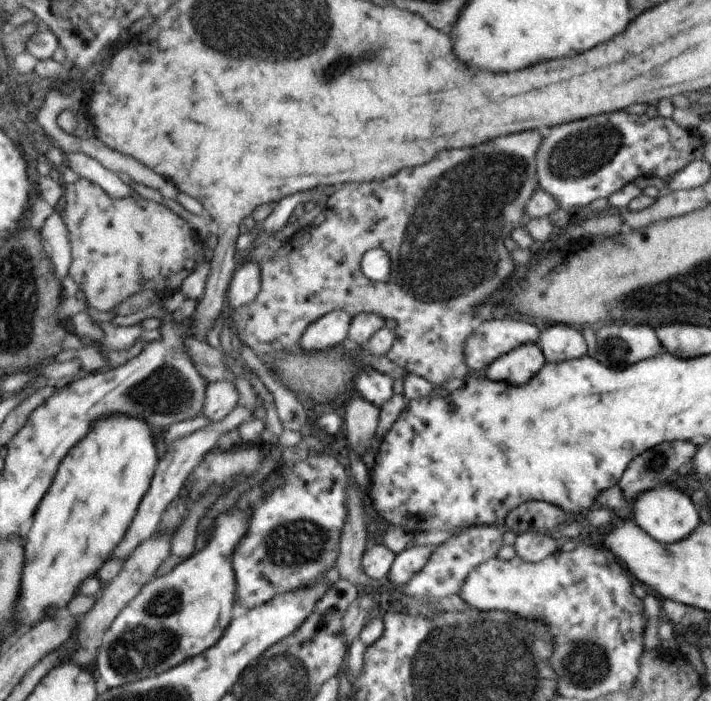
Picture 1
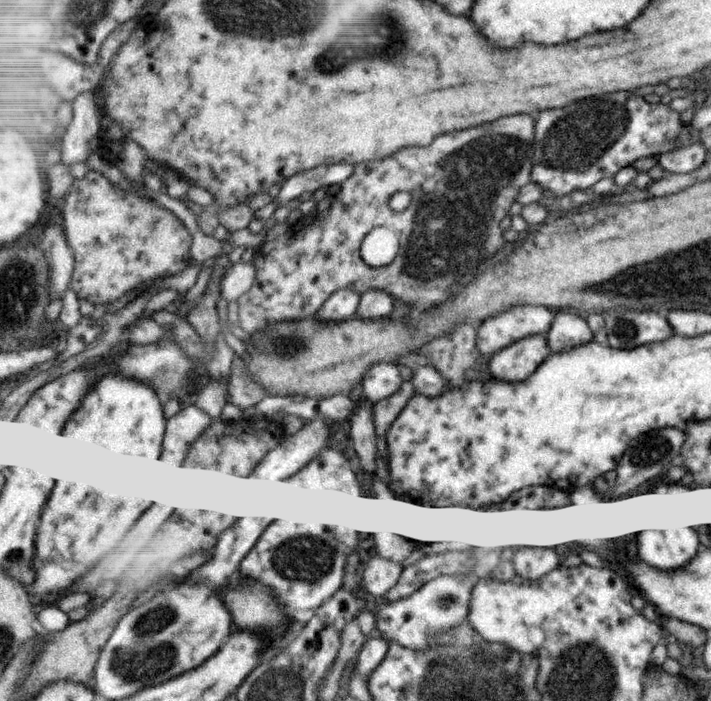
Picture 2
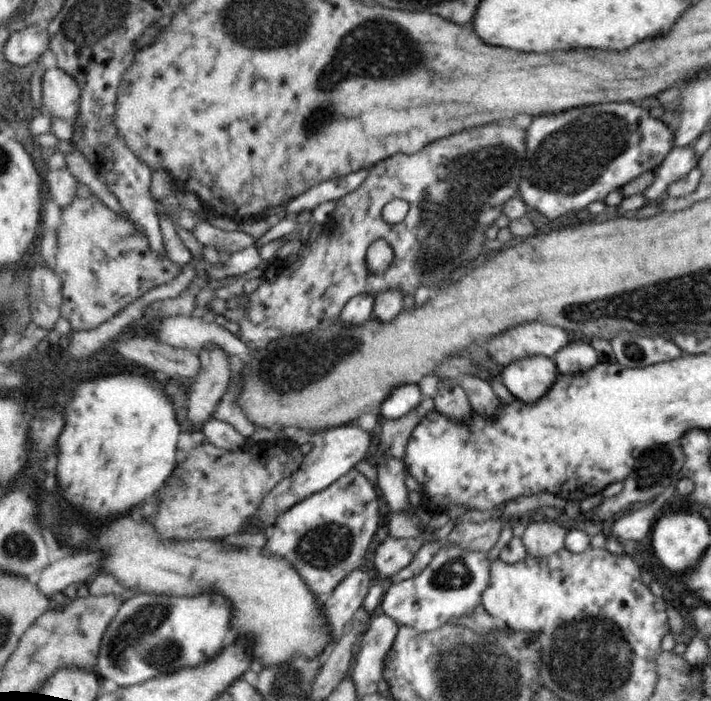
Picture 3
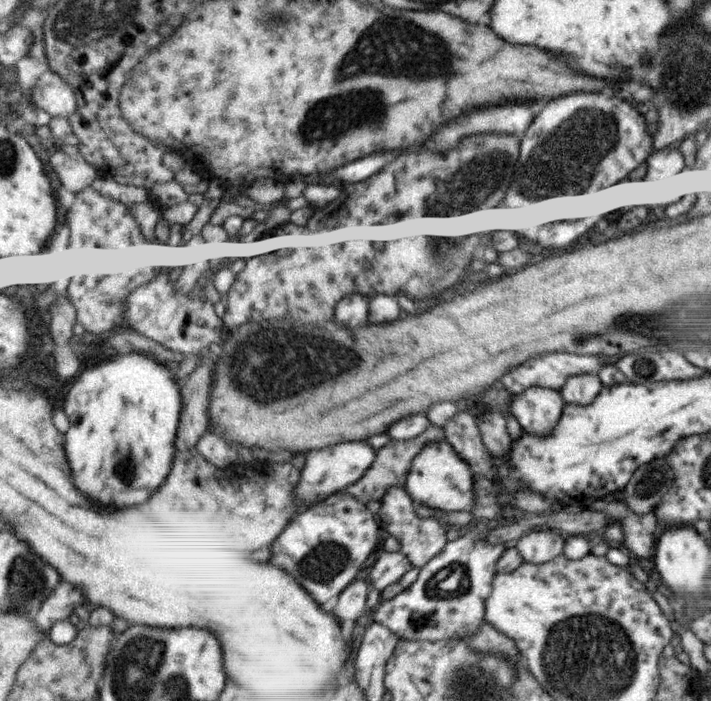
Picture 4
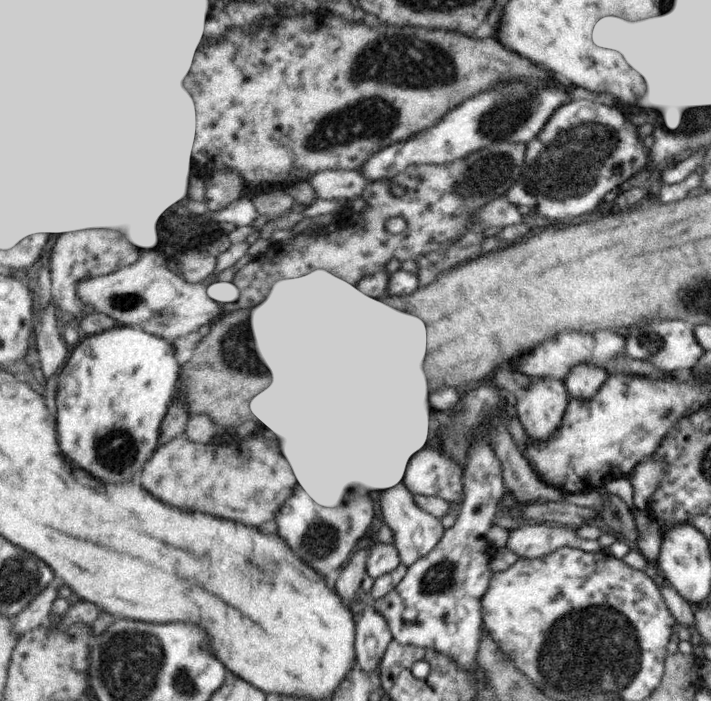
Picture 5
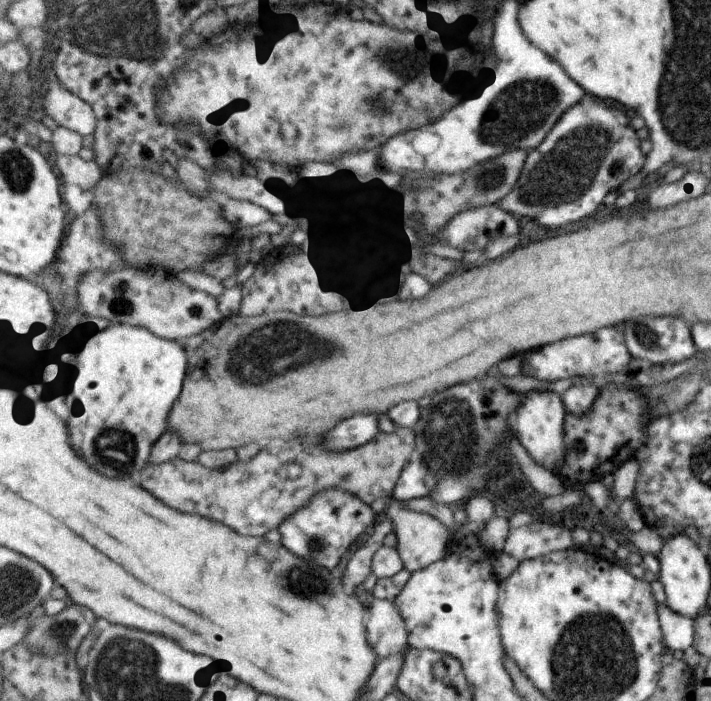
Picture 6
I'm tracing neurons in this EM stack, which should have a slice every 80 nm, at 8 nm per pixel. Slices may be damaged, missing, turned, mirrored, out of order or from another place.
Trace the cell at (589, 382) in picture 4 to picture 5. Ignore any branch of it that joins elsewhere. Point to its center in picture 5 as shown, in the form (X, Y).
(583, 380)

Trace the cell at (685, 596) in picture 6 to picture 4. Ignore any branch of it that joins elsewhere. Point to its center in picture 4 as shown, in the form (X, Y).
(680, 558)

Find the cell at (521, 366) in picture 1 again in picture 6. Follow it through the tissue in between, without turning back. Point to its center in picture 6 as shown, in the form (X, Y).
(539, 423)

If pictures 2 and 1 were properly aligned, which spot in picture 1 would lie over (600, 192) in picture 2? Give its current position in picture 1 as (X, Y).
(598, 211)

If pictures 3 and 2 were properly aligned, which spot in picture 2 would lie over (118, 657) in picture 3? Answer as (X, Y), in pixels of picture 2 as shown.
(111, 678)

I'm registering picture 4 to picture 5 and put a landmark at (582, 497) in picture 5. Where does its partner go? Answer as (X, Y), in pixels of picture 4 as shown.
(583, 505)

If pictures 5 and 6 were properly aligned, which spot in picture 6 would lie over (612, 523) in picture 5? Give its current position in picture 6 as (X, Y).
(607, 524)

